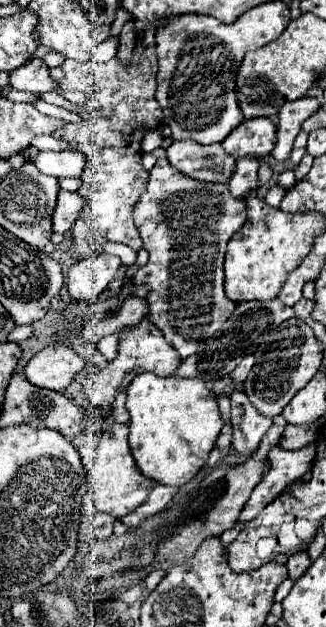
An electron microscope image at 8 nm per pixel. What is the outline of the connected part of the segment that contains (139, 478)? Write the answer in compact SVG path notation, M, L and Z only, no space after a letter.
M115 423L109 431L105 431L101 435L101 441L97 447L97 457L93 461L85 463L85 469L89 475L87 499L93 501L97 511L105 511L117 519L121 519L123 515L135 511L141 503L145 503L155 485L151 479L147 479L139 473L135 459L131 455L127 437L129 437L129 427Z

